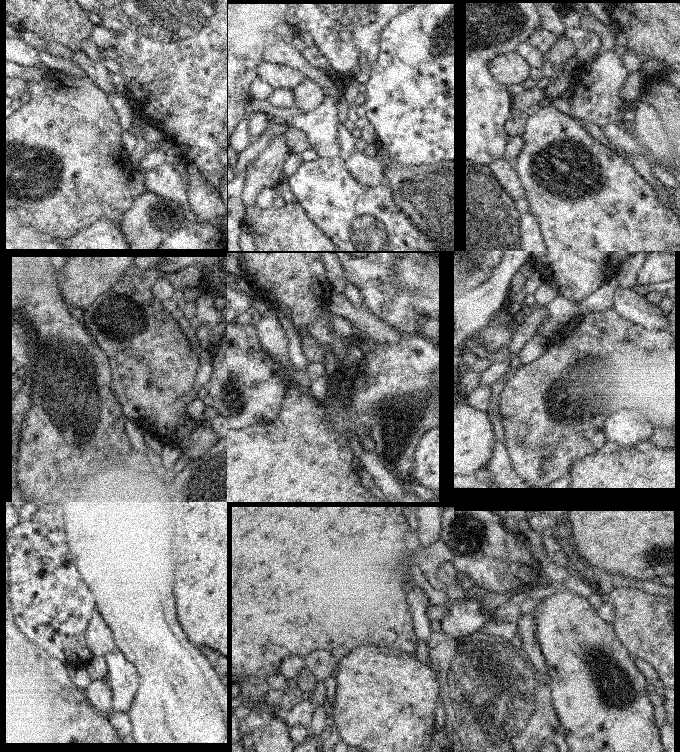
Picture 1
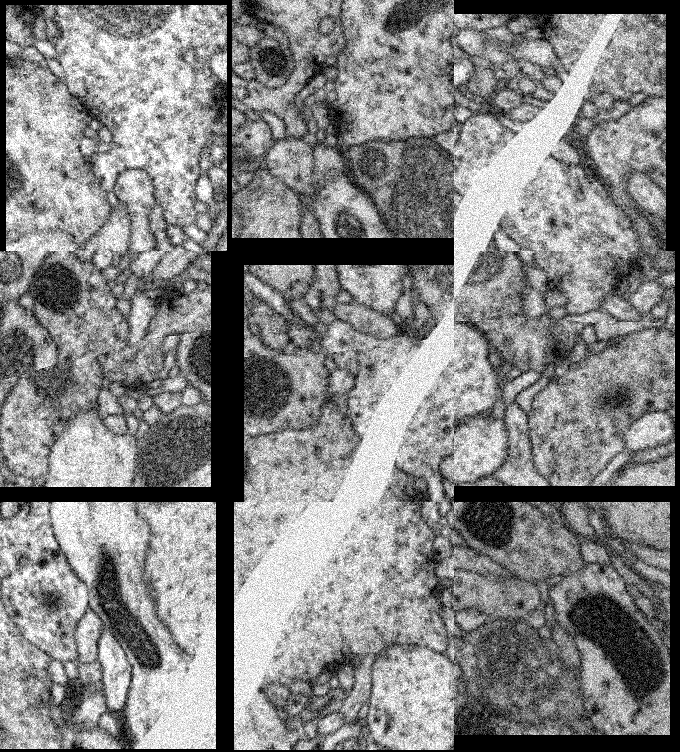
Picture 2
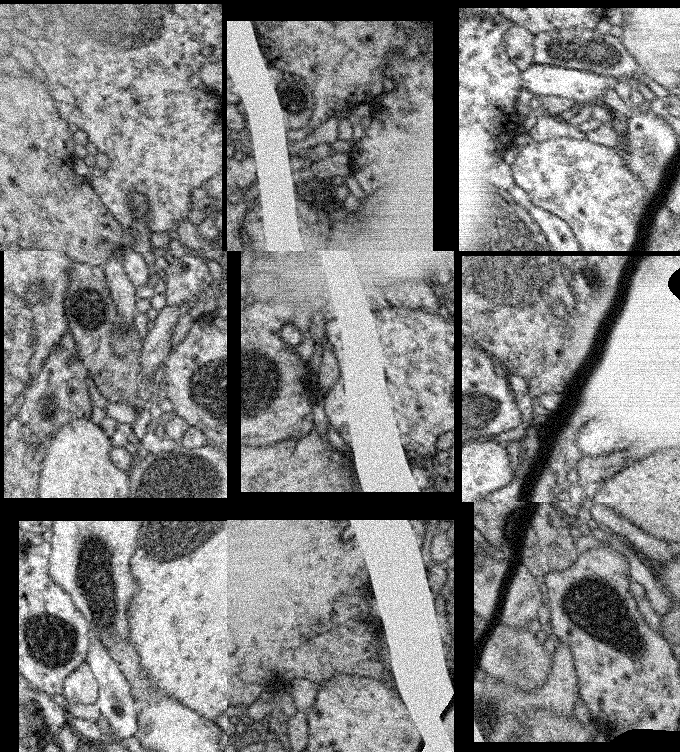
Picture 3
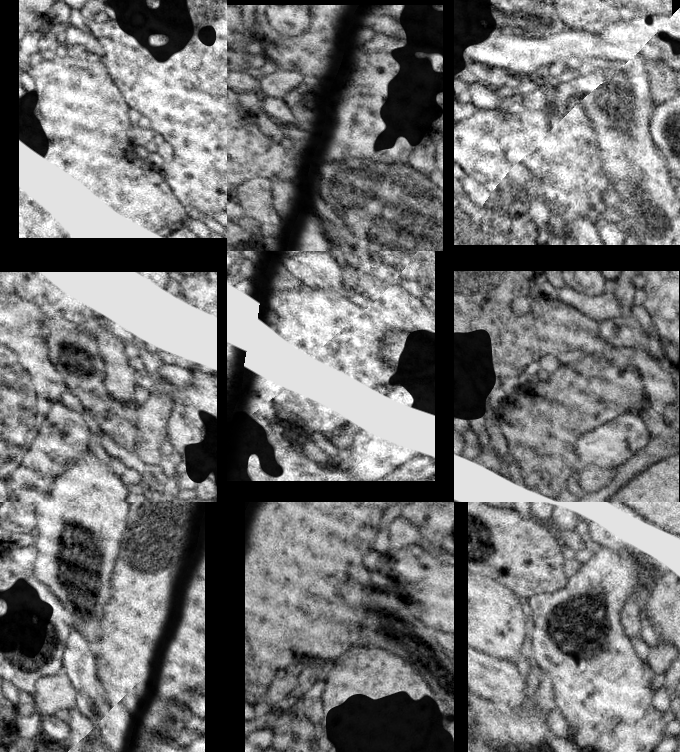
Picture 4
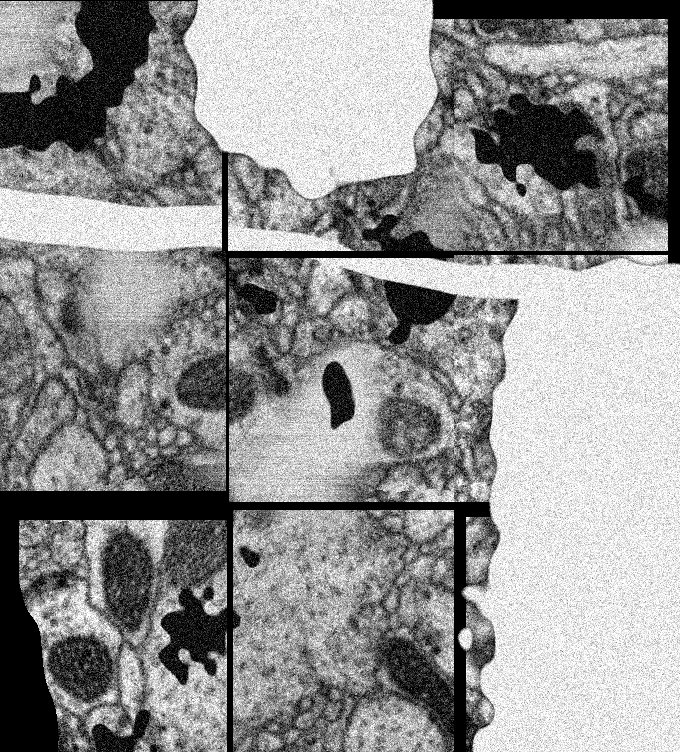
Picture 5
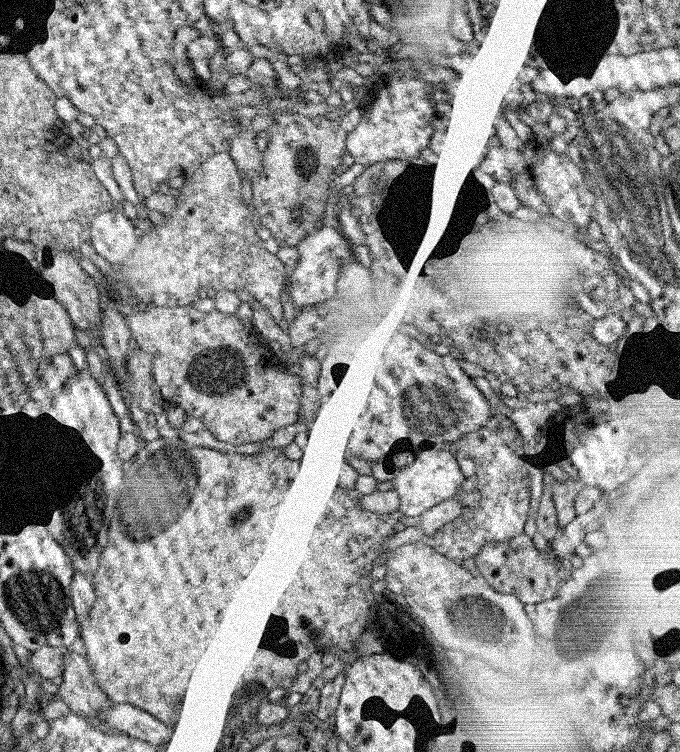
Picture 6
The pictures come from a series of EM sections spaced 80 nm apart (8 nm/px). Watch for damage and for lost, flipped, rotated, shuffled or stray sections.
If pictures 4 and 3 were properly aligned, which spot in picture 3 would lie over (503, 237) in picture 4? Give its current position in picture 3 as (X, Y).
(544, 281)

